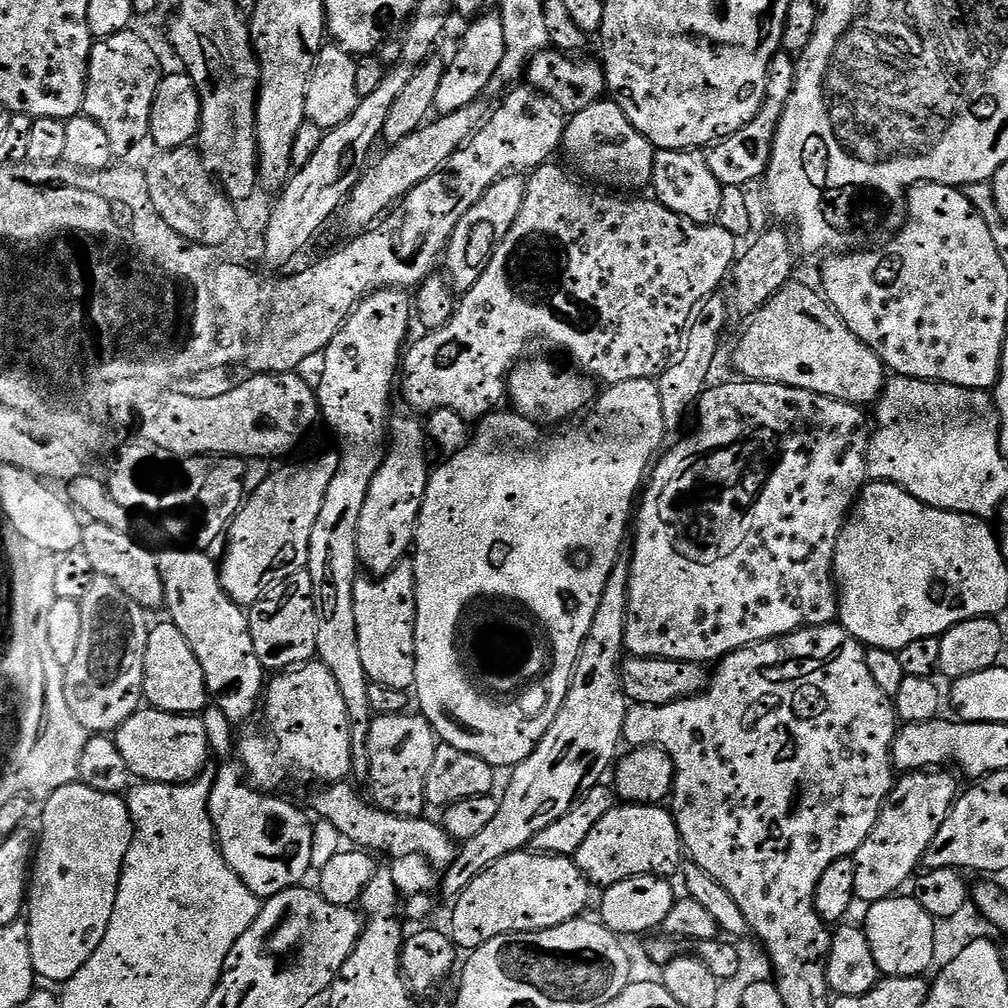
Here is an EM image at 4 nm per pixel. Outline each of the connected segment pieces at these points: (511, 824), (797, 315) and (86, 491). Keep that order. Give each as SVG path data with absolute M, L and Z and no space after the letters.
M627 559L617 560L610 578L606 582L606 590L602 590L602 599L598 601L598 610L594 610L594 622L590 622L590 634L586 634L586 642L582 642L582 650L572 669L572 685L568 687L566 698L560 708L555 709L548 728L535 741L530 758L511 769L508 785L504 788L504 796L499 797L498 814L474 838L463 841L459 845L456 857L451 866L443 869L444 892L449 898L455 897L482 870L486 870L498 858L506 858L506 854L527 849L538 830L546 830L550 822L558 822L566 810L578 799L580 793L590 790L595 784L605 779L604 771L613 767L617 759L616 747L621 747L624 735L624 719L630 707L630 701L624 694L620 681L620 666L625 655L624 639L626 638L626 618L628 617L628 583L630 582L631 563Z
M790 282L768 303L762 305L756 315L747 321L748 329L740 336L736 344L736 353L732 360L736 363L739 375L746 380L760 380L763 384L785 384L791 388L810 390L814 394L829 396L847 404L861 406L875 405L886 383L884 363L857 338L842 322L840 315L824 299L815 287Z
M85 474L77 476L67 488L67 495L77 513L88 515L91 523L105 524L133 540L139 540L152 551L164 583L167 619L182 630L182 638L186 638L190 650L194 650L194 658L198 658L198 666L202 666L208 694L215 707L220 708L236 726L240 726L247 716L255 712L257 715L266 691L266 669L262 662L258 662L258 654L254 654L254 638L250 638L247 611L226 594L217 561L212 561L207 551L173 542L157 525L156 529L152 524L140 524L139 515L114 502L103 479Z

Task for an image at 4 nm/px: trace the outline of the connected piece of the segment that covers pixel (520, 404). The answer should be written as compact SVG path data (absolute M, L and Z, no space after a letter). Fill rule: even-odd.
M521 359L508 376L506 396L510 404L512 400L511 407L520 416L541 426L560 426L579 417L595 401L598 388L593 377L587 374L577 374L575 371L572 371L573 373L559 372L548 360L528 359ZM571 416L576 417L571 418Z

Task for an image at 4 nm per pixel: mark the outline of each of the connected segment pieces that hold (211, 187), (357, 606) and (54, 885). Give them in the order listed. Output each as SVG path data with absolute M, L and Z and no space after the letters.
M185 146L182 148L169 148L167 150L160 150L155 153L157 156L149 162L148 168L144 172L144 177L148 183L148 189L150 190L150 202L154 206L154 210L160 215L160 218L167 222L173 230L182 235L189 242L193 244L208 244L208 245L223 245L223 240L228 240L237 233L236 225L236 205L231 196L220 187L219 183L214 179L213 173L208 171L208 165L204 162L204 157L195 147Z
M401 562L392 572L367 579L357 578L354 582L354 622L358 622L362 667L371 683L408 692L416 683L416 569L411 563Z
M75 782L62 786L60 790L43 801L44 813L40 816L40 840L38 836L38 847L34 852L34 863L30 868L30 883L26 893L26 923L28 926L28 937L30 938L30 958L34 962L34 970L41 981L53 980L56 986L63 985L64 981L74 978L82 966L98 950L102 938L106 938L106 930L110 926L110 914L114 914L114 898L118 898L118 886L120 885L120 875L126 862L126 854L132 845L132 815L128 809L127 799L123 795L102 794L98 790L90 790L90 786Z

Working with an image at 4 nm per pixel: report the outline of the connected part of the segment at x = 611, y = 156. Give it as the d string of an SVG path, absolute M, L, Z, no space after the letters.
M611 99L597 100L568 120L564 126L562 148L563 151L568 151L569 158L589 176L589 181L597 180L592 181L597 185L607 186L612 190L647 189L651 185L657 149L628 121L624 111Z

